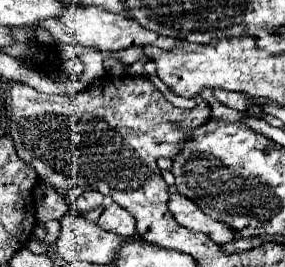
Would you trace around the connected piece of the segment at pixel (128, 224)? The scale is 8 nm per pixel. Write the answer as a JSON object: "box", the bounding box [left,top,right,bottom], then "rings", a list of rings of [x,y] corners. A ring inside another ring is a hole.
{"box":[97,204,135,236],"rings":[[[111,204],[109,208],[105,208],[103,214],[99,216],[97,224],[103,230],[119,234],[119,236],[133,236],[135,234],[135,218],[117,204]]]}

